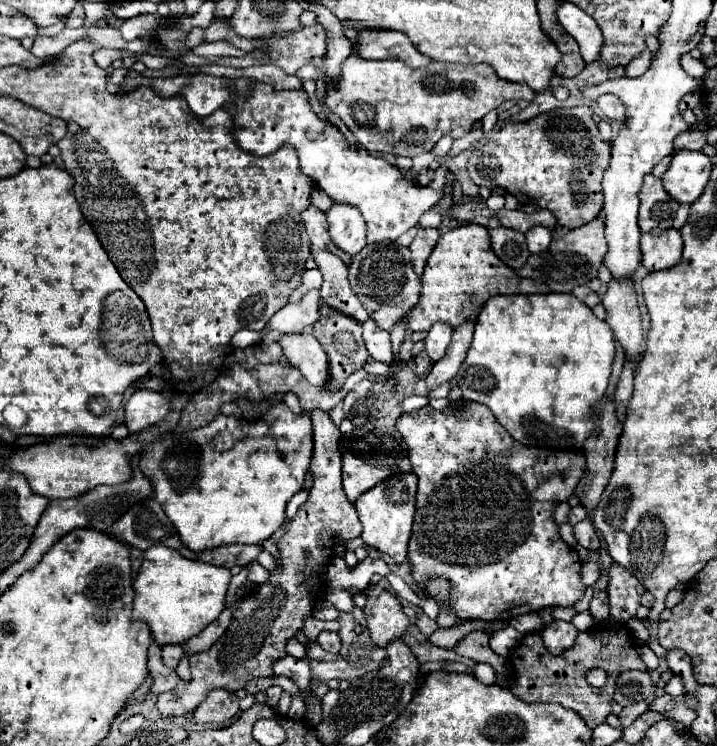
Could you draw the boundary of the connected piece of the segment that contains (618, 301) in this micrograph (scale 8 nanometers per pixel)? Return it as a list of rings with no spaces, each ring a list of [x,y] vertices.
[[[611,280],[607,294],[603,296],[601,302],[607,310],[605,322],[613,330],[615,340],[621,344],[625,352],[625,360],[637,364],[643,352],[643,330],[641,330],[641,316],[637,308],[633,282]]]

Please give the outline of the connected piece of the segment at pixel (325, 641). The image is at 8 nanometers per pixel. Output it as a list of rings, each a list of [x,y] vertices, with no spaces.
[[[321,632],[317,636],[317,642],[327,650],[327,652],[339,652],[339,634],[337,632]]]

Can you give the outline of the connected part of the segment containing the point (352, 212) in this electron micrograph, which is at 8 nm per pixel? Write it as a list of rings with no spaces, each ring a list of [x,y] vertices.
[[[331,202],[331,208],[325,212],[329,224],[329,236],[347,254],[357,254],[365,246],[365,224],[359,210],[353,204]]]

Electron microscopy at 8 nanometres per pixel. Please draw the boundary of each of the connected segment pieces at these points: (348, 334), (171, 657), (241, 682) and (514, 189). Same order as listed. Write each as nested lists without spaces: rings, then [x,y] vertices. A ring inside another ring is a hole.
[[[319,300],[319,310],[321,310],[321,316],[319,320],[313,324],[313,336],[323,344],[325,352],[327,352],[327,364],[329,364],[329,380],[327,380],[327,386],[325,390],[329,392],[339,392],[347,380],[347,376],[353,372],[353,370],[359,370],[363,368],[363,364],[367,362],[369,358],[369,352],[363,344],[363,324],[357,322],[355,318],[347,316],[347,314],[341,314],[339,310],[333,310],[325,300]]]
[[[179,644],[163,646],[163,662],[165,662],[167,668],[175,670],[175,668],[177,668],[177,662],[179,662],[181,656],[183,656],[183,646],[179,646]]]
[[[315,408],[315,412],[309,412],[309,418],[313,422],[315,440],[313,462],[309,468],[313,474],[313,486],[309,490],[307,502],[301,504],[295,518],[285,524],[285,536],[277,544],[279,556],[275,556],[279,570],[271,574],[267,584],[259,584],[257,592],[253,592],[249,600],[239,606],[227,632],[209,650],[191,654],[191,680],[179,680],[173,690],[161,694],[157,700],[157,710],[165,718],[193,712],[213,688],[237,692],[245,688],[251,678],[271,676],[271,664],[287,654],[285,642],[293,638],[297,630],[301,630],[303,620],[313,610],[311,590],[323,592],[327,586],[325,572],[333,556],[333,542],[337,538],[347,542],[361,534],[357,512],[347,496],[343,496],[341,488],[341,432],[331,420],[329,412]],[[305,554],[309,556],[305,558]]]
[[[579,106],[579,108],[559,108],[549,114],[545,112],[527,122],[505,124],[501,130],[497,130],[491,136],[491,140],[487,140],[481,148],[473,152],[473,156],[469,158],[467,170],[471,180],[477,186],[503,188],[509,194],[513,194],[521,206],[547,208],[557,216],[561,226],[577,228],[597,218],[597,214],[601,212],[601,206],[603,206],[601,180],[609,160],[611,160],[611,144],[601,138],[601,132],[593,120],[591,108]]]

